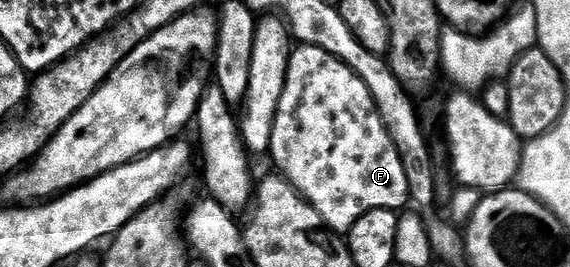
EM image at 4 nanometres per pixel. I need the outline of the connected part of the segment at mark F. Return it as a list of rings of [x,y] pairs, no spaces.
[[[301,43],[294,48],[293,54],[289,56],[287,83],[283,87],[283,99],[279,99],[279,111],[275,115],[275,127],[271,131],[271,147],[269,148],[268,156],[270,158],[273,157],[274,163],[277,164],[276,172],[284,177],[304,197],[308,205],[315,207],[315,211],[319,211],[321,218],[338,235],[348,234],[349,228],[355,223],[355,219],[367,215],[367,211],[375,211],[376,209],[401,211],[404,210],[404,205],[408,206],[410,204],[409,192],[407,191],[407,176],[404,175],[403,162],[400,159],[399,151],[396,150],[395,143],[392,142],[391,135],[388,134],[387,127],[384,126],[383,119],[380,118],[380,113],[376,109],[375,99],[372,98],[367,83],[347,63],[341,61],[335,55],[329,54],[323,47]]]

